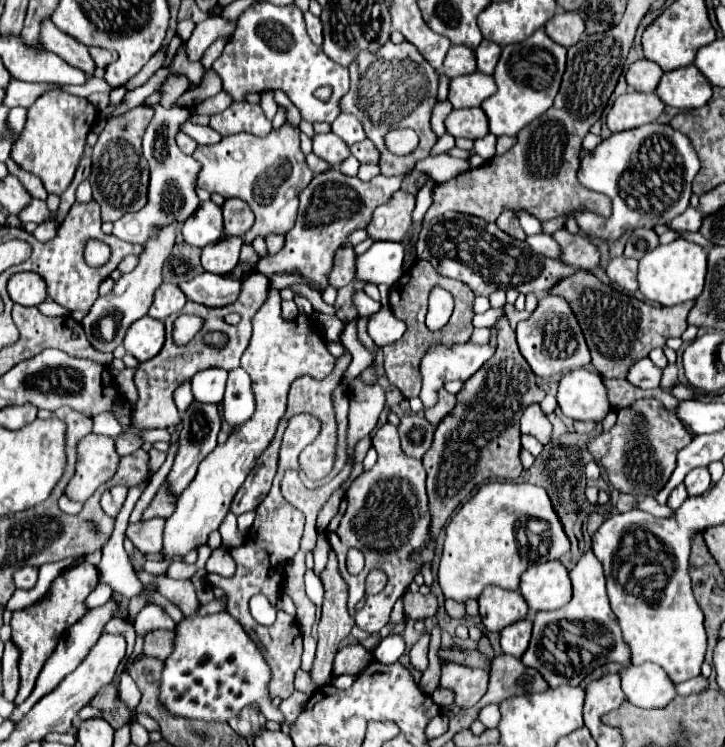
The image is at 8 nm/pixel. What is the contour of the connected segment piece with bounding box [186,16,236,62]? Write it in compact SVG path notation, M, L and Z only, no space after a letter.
M220 16L208 18L208 20L196 24L190 40L186 42L188 58L194 60L194 62L198 62L204 56L204 52L212 46L214 40L218 40L220 36L228 36L230 38L232 32L234 32L234 26L236 26L234 22L226 22Z

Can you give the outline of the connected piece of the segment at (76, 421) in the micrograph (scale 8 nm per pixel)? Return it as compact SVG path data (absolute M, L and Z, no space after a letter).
M58 408L54 412L54 416L58 416L60 420L66 422L68 432L66 432L66 452L68 458L74 458L74 450L78 446L78 440L82 440L82 436L92 432L92 420L88 416L82 416L80 412L74 412L72 408Z

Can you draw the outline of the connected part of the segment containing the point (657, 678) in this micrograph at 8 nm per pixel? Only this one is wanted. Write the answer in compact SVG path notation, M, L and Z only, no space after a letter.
M652 662L622 668L620 678L628 702L640 708L664 708L678 696L676 684L670 680L670 676L666 676L666 672Z

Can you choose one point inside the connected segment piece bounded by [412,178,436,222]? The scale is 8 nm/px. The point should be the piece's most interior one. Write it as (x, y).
(424, 196)

